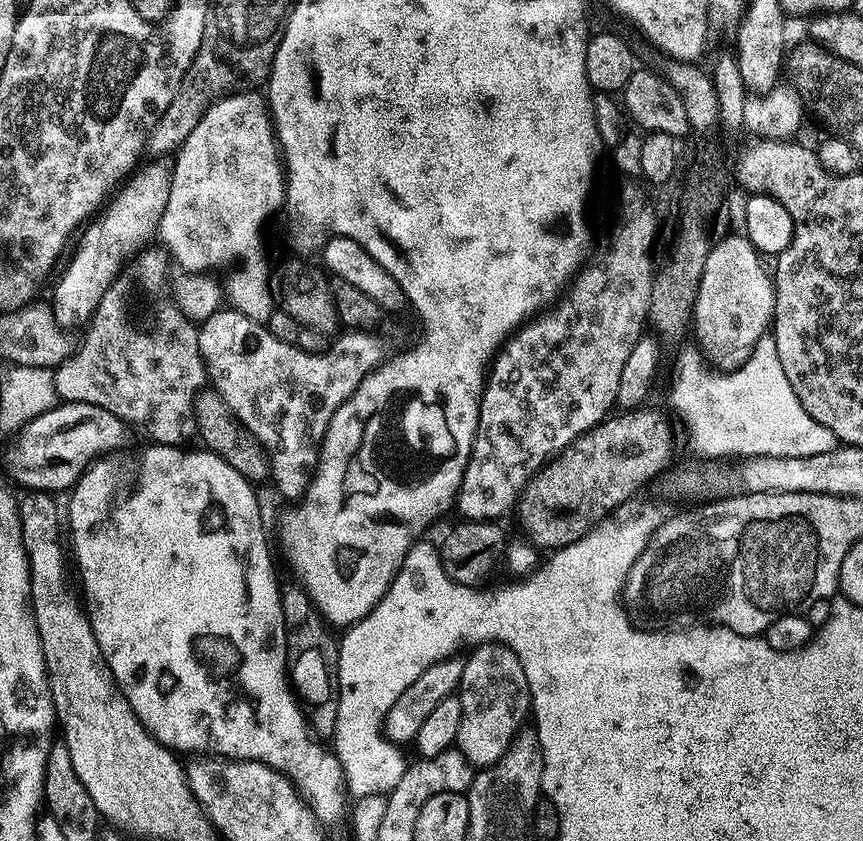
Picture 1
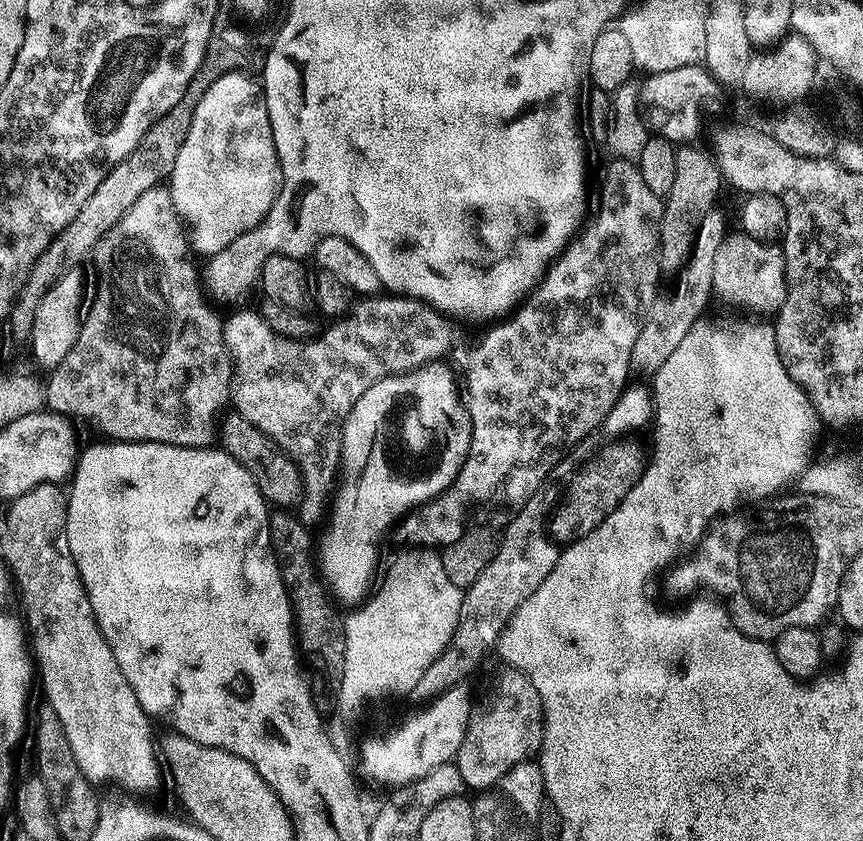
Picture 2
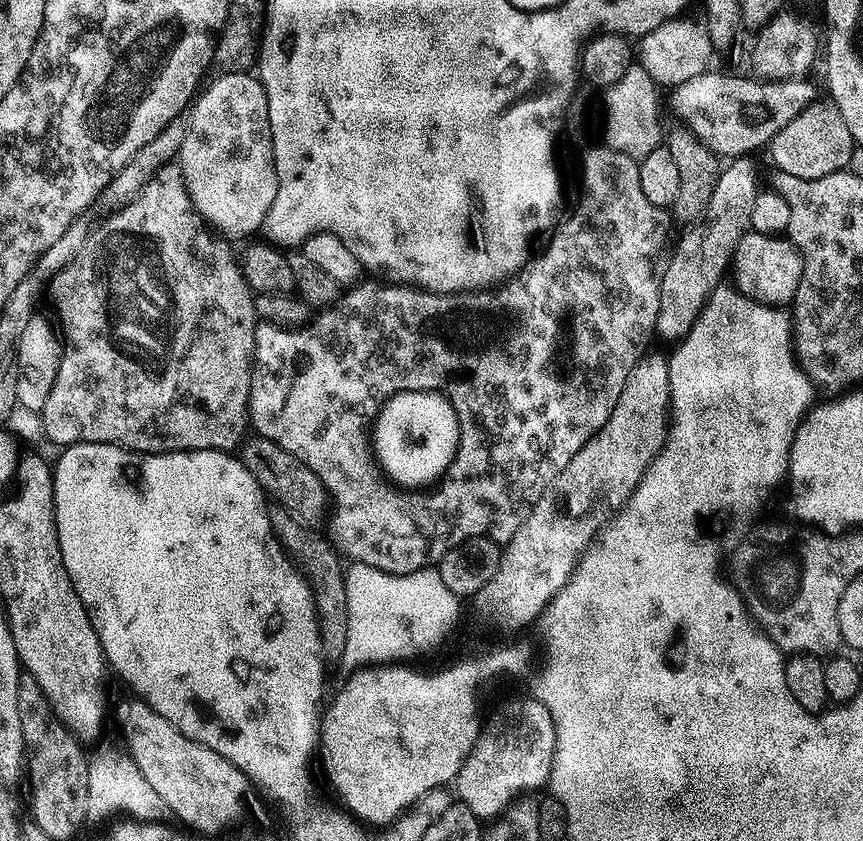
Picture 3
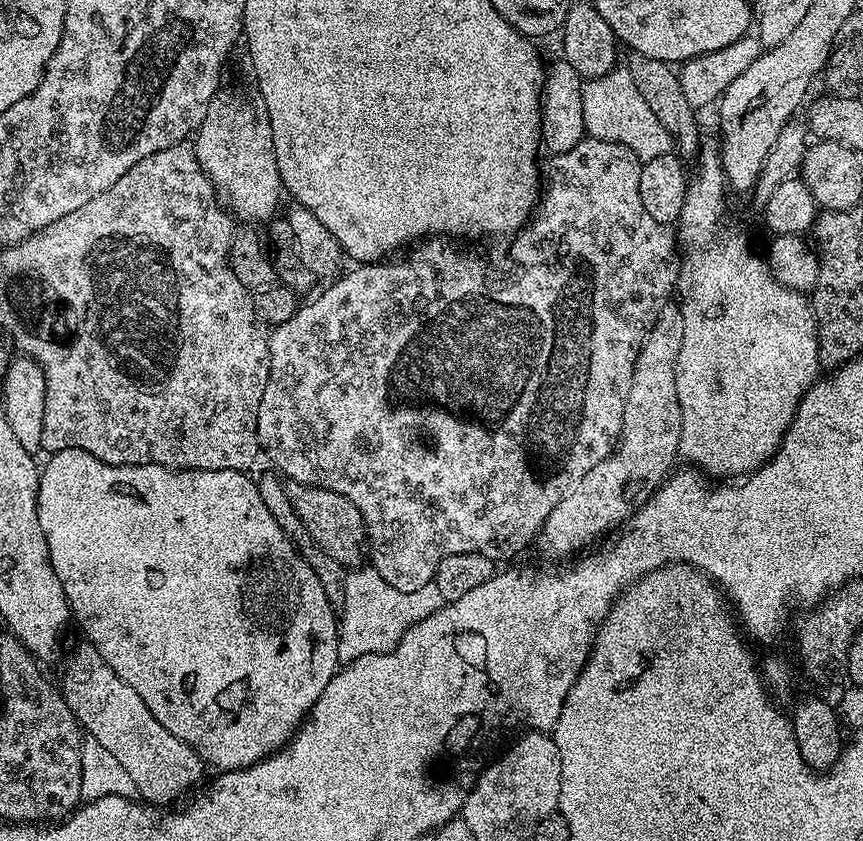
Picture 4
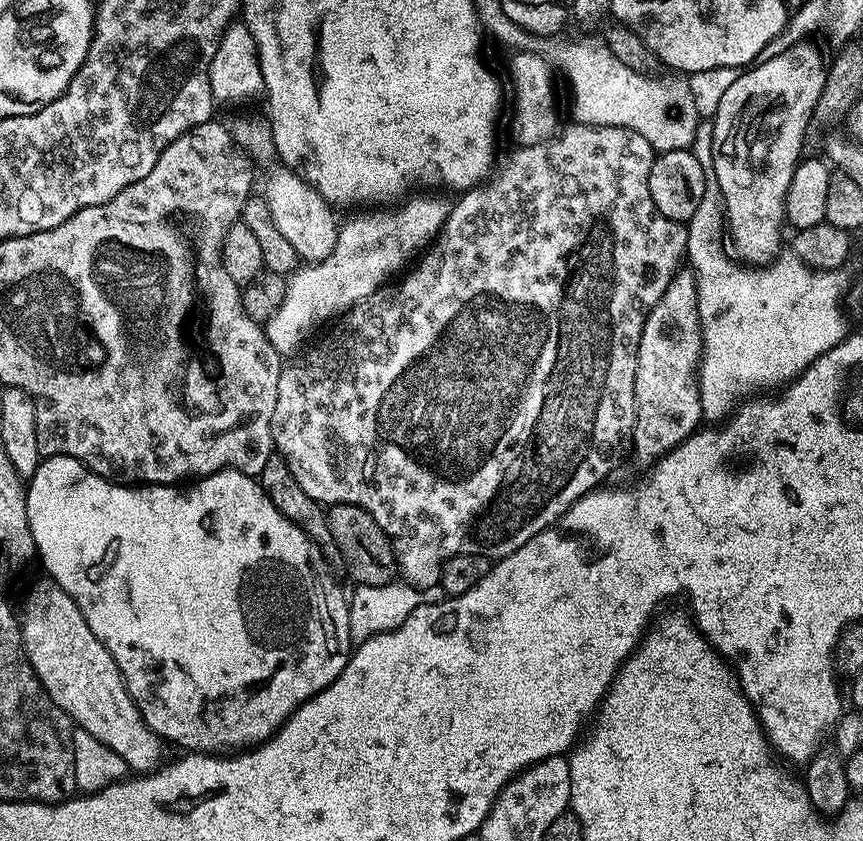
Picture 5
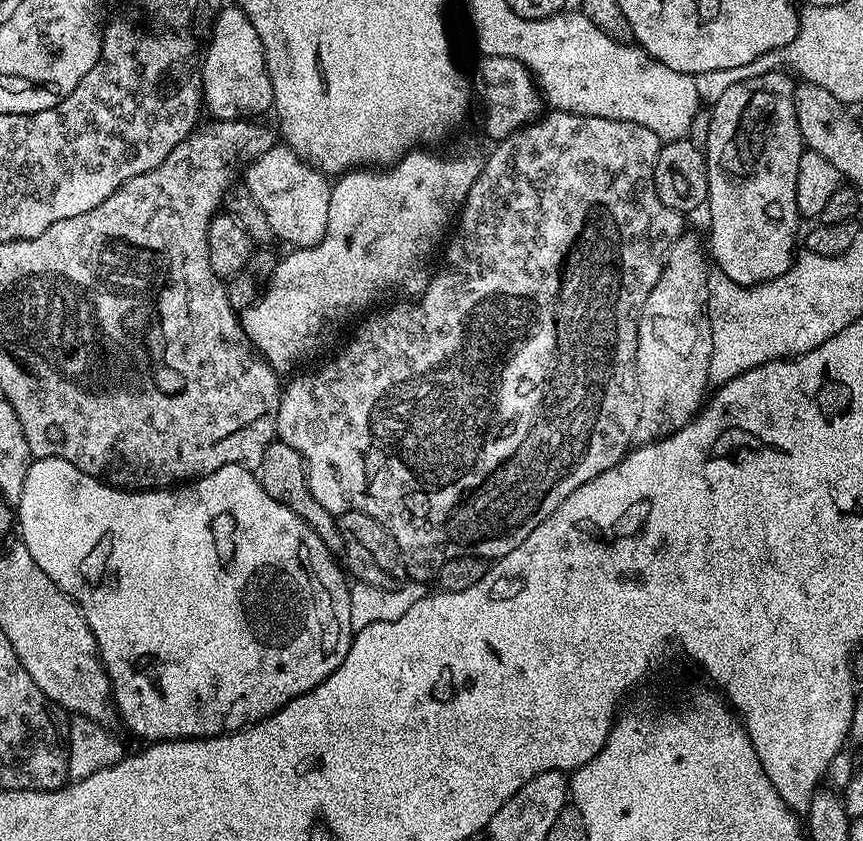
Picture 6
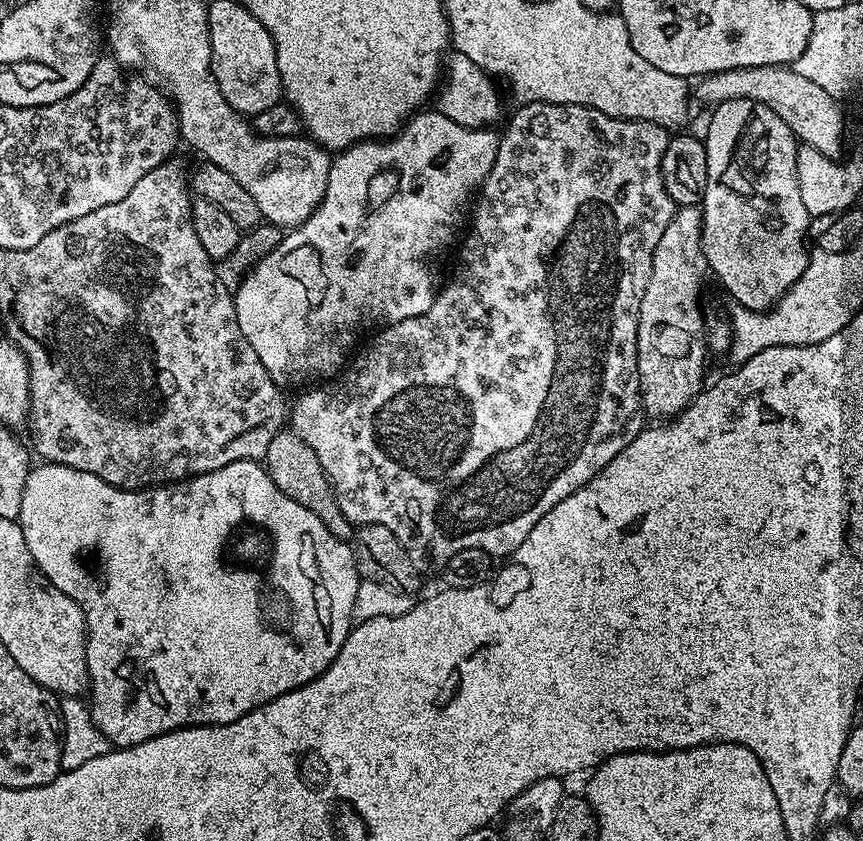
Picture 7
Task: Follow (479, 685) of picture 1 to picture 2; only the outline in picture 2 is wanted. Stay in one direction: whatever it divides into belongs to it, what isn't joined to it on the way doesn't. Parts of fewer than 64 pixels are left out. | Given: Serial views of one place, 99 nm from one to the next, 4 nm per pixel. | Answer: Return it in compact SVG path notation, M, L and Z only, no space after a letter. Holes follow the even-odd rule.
M504 670L492 693L473 707L461 748L454 753L465 789L492 790L512 768L531 761L544 741L544 707L534 682L524 672Z

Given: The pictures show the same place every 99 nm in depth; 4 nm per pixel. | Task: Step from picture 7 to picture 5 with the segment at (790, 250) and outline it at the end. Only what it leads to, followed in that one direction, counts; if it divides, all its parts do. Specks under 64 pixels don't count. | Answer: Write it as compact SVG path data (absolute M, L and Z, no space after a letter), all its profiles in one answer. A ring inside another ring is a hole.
M792 44L789 48L784 48L781 52L773 54L769 60L761 59L759 62L753 63L747 70L741 71L737 80L732 80L724 88L724 93L720 96L720 101L716 104L716 116L712 120L714 126L714 150L712 157L714 158L714 174L718 186L722 190L722 198L724 199L724 215L726 217L726 226L730 231L730 238L736 242L736 248L742 255L746 256L750 262L764 262L772 255L781 251L780 245L780 227L785 227L784 219L784 198L786 190L790 186L790 178L794 178L794 170L802 158L800 150L804 146L804 131L809 131L812 120L812 111L816 108L818 98L822 94L823 87L826 84L827 72L826 56L819 52L812 44Z

